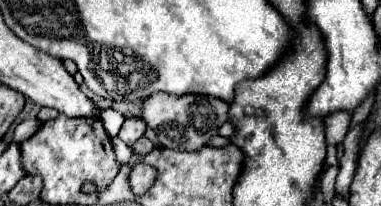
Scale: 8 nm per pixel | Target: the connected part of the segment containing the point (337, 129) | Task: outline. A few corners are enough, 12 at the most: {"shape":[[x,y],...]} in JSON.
{"shape":[[345,112],[325,120],[327,144],[343,142],[351,116]]}

